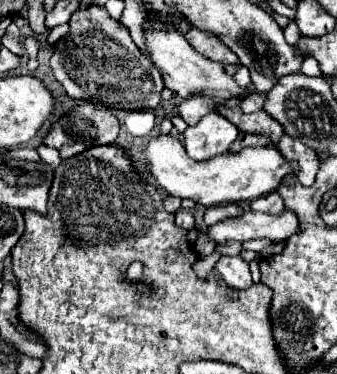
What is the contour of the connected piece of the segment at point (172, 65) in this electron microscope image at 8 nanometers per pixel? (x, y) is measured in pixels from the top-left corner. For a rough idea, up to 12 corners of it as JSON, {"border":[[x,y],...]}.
{"border":[[154,16],[142,22],[164,88],[180,98],[238,98],[222,64]]}

